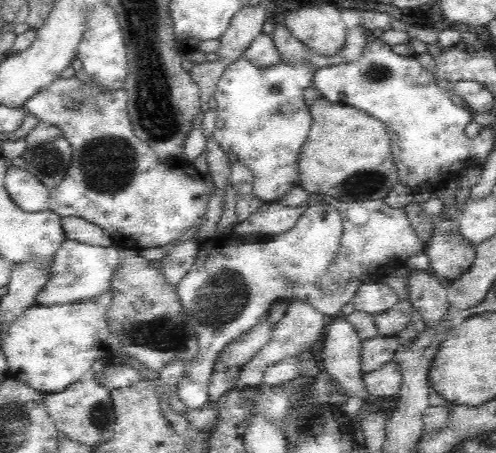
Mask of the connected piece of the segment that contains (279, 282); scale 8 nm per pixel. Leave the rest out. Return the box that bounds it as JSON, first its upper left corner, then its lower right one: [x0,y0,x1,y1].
[175,202,361,409]

